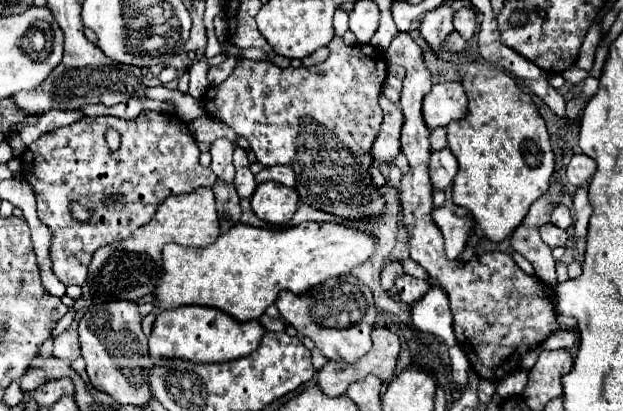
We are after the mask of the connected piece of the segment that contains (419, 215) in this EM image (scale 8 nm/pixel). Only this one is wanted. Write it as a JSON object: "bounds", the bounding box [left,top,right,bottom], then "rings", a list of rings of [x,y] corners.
{"bounds":[385,34,561,380],"rings":[[[397,34],[391,40],[391,46],[385,50],[385,56],[391,64],[399,64],[407,70],[405,78],[403,78],[403,90],[401,90],[401,110],[405,114],[405,122],[403,122],[403,132],[401,132],[401,152],[407,156],[409,164],[411,164],[411,172],[403,174],[401,180],[401,214],[403,214],[403,222],[405,228],[409,232],[409,252],[411,258],[421,264],[429,276],[431,276],[431,284],[433,286],[441,286],[447,290],[449,294],[449,302],[451,302],[451,312],[453,312],[453,328],[455,328],[455,336],[459,340],[459,346],[463,348],[463,352],[467,354],[473,370],[487,380],[497,380],[503,378],[515,370],[521,368],[521,358],[537,348],[551,332],[559,330],[561,326],[555,320],[555,294],[553,290],[549,290],[541,280],[525,274],[515,260],[509,254],[503,252],[485,252],[479,254],[479,258],[473,258],[465,264],[461,262],[451,262],[445,258],[445,246],[443,246],[443,234],[439,232],[439,228],[433,224],[431,220],[431,210],[433,210],[433,186],[429,180],[429,172],[427,172],[427,162],[429,162],[429,128],[425,126],[425,120],[421,118],[421,102],[425,98],[425,94],[431,90],[433,82],[431,82],[431,72],[425,68],[425,58],[421,48],[413,42],[413,38],[409,34]]]}

